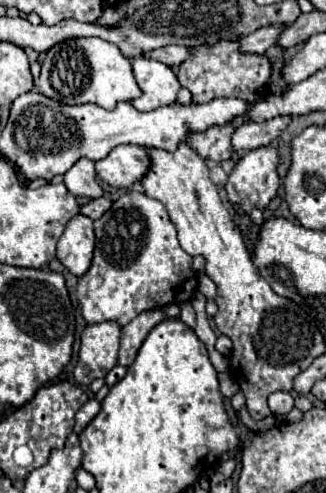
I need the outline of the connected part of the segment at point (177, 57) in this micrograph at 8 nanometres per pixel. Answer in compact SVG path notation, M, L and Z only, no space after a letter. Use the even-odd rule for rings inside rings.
M165 46L161 50L155 50L153 54L145 54L153 60L159 60L171 68L179 68L185 60L191 58L191 50L187 46Z

